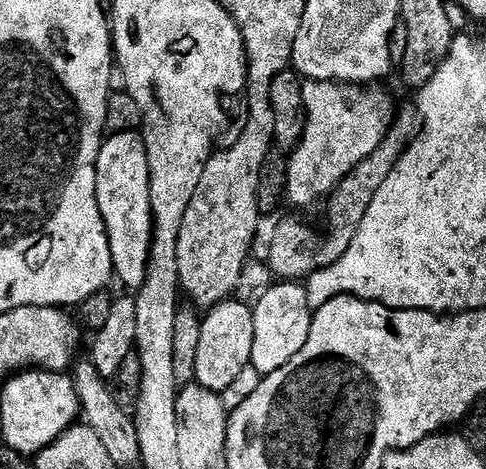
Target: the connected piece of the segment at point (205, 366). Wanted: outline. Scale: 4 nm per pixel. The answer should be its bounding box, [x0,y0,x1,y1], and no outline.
[191,299,255,394]

